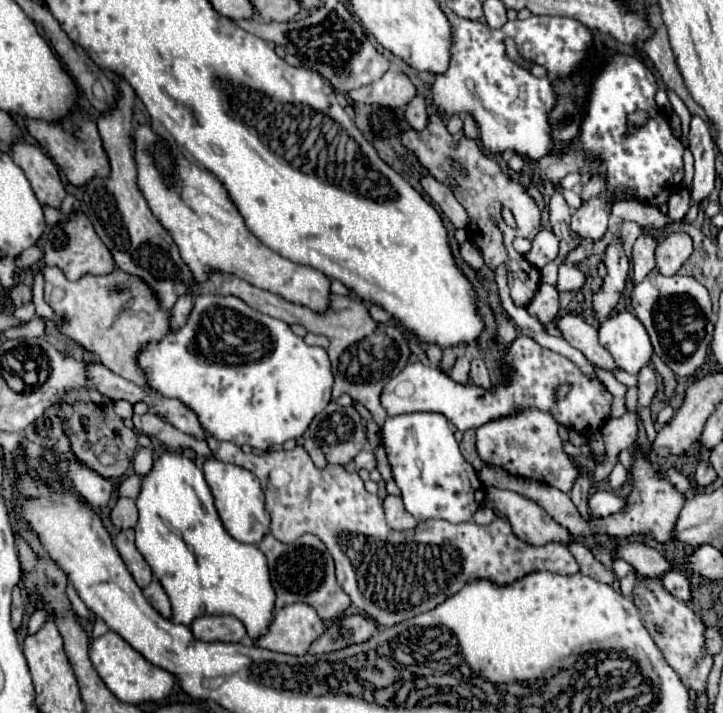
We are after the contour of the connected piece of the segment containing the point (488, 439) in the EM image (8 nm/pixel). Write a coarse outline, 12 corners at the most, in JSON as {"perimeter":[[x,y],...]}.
{"perimeter":[[525,410],[477,428],[485,464],[571,494],[559,424]]}

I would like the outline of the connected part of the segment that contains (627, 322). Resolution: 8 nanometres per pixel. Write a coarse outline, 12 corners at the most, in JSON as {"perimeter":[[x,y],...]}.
{"perimeter":[[633,312],[599,326],[599,342],[615,364],[639,374],[653,346]]}

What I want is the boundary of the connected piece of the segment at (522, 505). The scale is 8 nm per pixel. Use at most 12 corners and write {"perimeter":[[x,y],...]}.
{"perimeter":[[489,488],[491,504],[531,546],[573,542],[545,508],[517,492]]}

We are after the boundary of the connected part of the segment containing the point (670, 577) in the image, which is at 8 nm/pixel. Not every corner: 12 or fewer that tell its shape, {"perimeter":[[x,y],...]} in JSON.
{"perimeter":[[679,570],[665,572],[661,580],[671,596],[689,602],[689,580]]}

